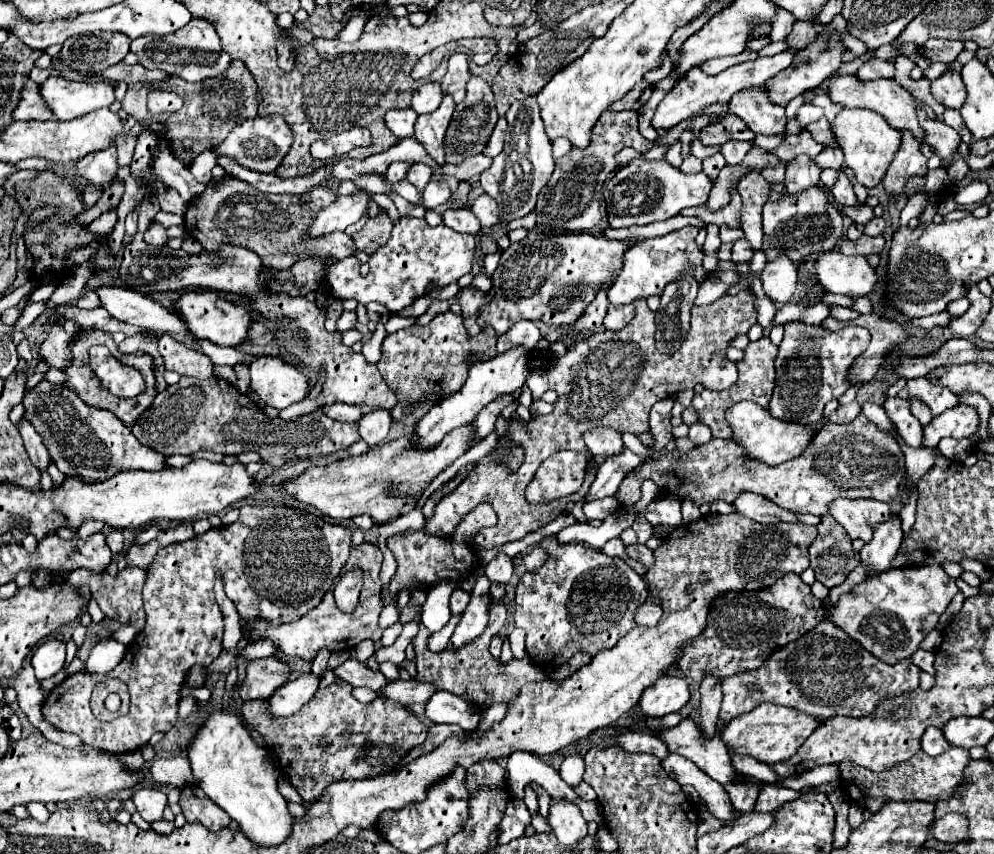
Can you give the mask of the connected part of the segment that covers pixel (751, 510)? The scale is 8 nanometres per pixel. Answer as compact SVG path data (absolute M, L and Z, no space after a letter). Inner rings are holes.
M741 493L739 501L735 501L733 505L737 507L737 513L763 525L777 523L777 521L797 523L795 513L787 509L779 509L779 505L771 505L771 501L763 501L763 497L755 497L755 493Z

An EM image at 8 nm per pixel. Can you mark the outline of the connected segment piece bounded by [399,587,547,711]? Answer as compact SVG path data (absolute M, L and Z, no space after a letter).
M415 587L413 593L411 593L411 601L405 605L399 621L405 625L405 623L419 623L419 633L413 637L411 645L415 649L416 653L416 669L417 679L419 681L429 681L433 685L437 685L439 689L445 689L445 691L451 691L459 697L463 697L465 701L473 703L477 709L485 711L487 707L491 707L493 703L509 703L515 699L515 693L519 693L519 689L525 685L525 683L531 683L531 681L543 681L543 677L547 677L535 663L529 661L529 657L517 661L513 659L511 663L507 665L501 665L499 661L495 661L489 653L489 641L493 635L497 635L497 631L505 625L505 619L507 619L507 609L503 605L499 605L497 609L493 607L493 615L491 615L491 625L487 625L487 629L477 637L473 639L467 645L451 651L451 649L445 649L441 653L433 653L429 651L427 647L427 637L425 637L425 627L421 625L421 605L425 603L427 599L427 587Z

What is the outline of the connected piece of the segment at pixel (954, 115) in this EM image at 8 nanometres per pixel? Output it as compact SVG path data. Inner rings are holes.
M947 109L945 111L945 115L943 115L943 123L945 125L949 125L949 127L953 127L959 135L961 135L961 139L963 139L963 143L971 143L973 141L973 137L971 137L971 133L969 133L969 129L963 125L963 119L961 119L961 115L959 115L959 111L953 111L953 109Z

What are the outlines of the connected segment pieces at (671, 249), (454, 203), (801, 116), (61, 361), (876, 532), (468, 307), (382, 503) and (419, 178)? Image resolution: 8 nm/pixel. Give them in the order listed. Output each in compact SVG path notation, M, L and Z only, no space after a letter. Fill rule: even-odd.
M689 225L689 227L683 227L679 231L673 231L665 237L655 237L655 239L645 239L637 245L633 245L629 251L627 251L627 257L625 257L625 267L623 267L623 273L619 275L619 279L615 281L615 285L607 291L607 299L611 305L629 305L633 303L635 299L647 299L651 295L657 295L661 297L663 295L663 289L673 283L673 281L679 281L683 279L685 275L693 277L699 285L709 277L705 271L703 271L703 249L695 243L695 237L697 237L699 229Z
M459 181L457 191L453 191L453 193L451 193L451 199L447 201L447 203L451 205L451 209L463 209L463 207L467 207L469 191L471 191L471 185L469 185L467 181Z
M805 103L805 105L797 111L797 119L799 119L799 123L801 123L803 129L805 129L807 123L817 121L821 115L823 115L823 111L819 111L819 107L815 107L815 105L811 105L811 103Z
M49 323L47 325L47 333L45 339L41 343L41 355L45 359L45 363L49 363L55 369L65 369L71 365L71 337L65 333L63 327L59 327L57 323Z
M891 515L891 519L877 523L873 529L873 539L865 543L861 549L861 561L871 565L877 573L887 571L895 553L903 541L903 529L899 515Z
M473 285L471 287L465 287L465 289L459 289L459 293L449 299L449 305L453 301L457 301L461 305L461 313L463 313L463 321L467 325L467 331L469 333L479 333L479 325L477 325L477 315L479 315L479 309L483 305L487 305L491 299L493 299L493 289L489 293L483 293L479 289L475 289Z
M469 425L453 429L439 447L431 449L431 453L415 453L415 449L405 449L411 445L411 437L401 437L387 445L371 447L359 457L337 461L327 467L309 467L301 477L283 483L283 489L301 503L317 507L331 519L343 521L367 513L373 523L383 525L415 509L425 487L471 447L471 441L467 441L467 429Z
M417 163L417 165L413 165L413 167L409 169L409 173L407 173L407 181L413 183L417 189L423 191L423 189L427 187L427 183L431 181L431 175L433 175L433 169L431 169L429 165Z

